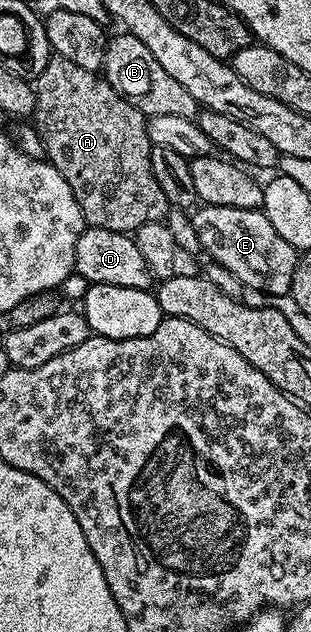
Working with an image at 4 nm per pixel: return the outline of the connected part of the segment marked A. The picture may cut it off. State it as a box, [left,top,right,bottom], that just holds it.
[31,55,171,234]

